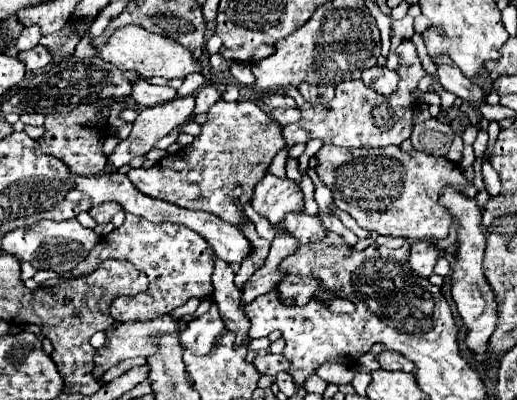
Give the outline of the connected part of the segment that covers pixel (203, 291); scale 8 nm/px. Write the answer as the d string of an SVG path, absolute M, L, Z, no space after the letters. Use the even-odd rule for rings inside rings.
M126 213L126 221L120 227L116 227L110 235L102 237L98 245L90 251L90 255L76 269L70 271L70 277L72 279L84 277L96 271L96 265L104 259L126 259L150 279L150 285L144 293L118 297L112 301L110 313L118 323L132 319L150 321L154 317L162 317L170 313L172 309L184 305L192 297L204 299L206 295L212 293L210 275L214 269L214 253L198 233L182 225L172 225L172 223L156 225L142 217Z

